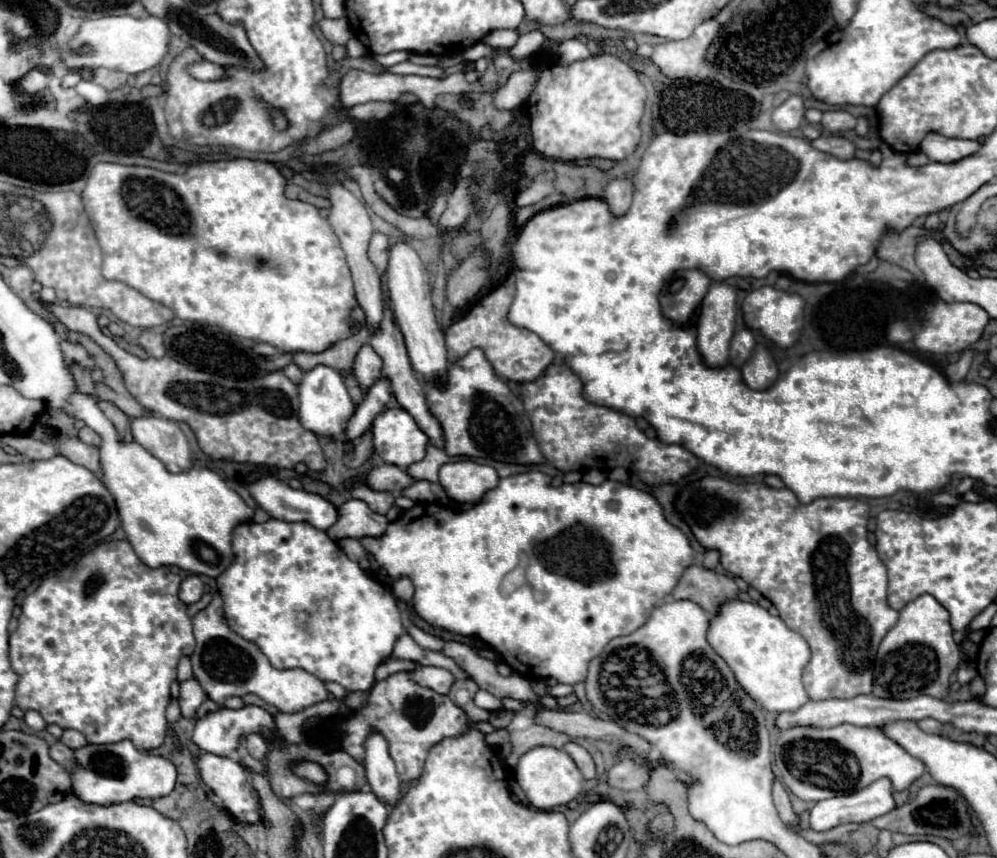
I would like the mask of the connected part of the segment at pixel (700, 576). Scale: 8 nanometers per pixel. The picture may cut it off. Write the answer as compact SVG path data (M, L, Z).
M691 565L685 569L679 585L673 591L673 599L689 599L709 613L717 613L717 607L729 599L737 599L739 587L727 575L719 575L711 569Z

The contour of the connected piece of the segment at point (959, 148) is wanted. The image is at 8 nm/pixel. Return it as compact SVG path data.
M927 133L923 137L923 143L919 151L923 151L931 161L939 163L953 163L957 159L963 159L965 155L971 155L977 151L979 143L977 141L967 141L967 139L949 139L939 133Z

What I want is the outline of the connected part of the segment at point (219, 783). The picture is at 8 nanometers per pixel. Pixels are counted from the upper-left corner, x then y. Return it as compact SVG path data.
M201 753L195 759L195 765L197 765L197 771L201 773L203 783L219 797L217 801L235 819L241 819L241 821L247 821L247 823L259 821L259 817L261 817L261 805L259 805L259 799L257 799L257 791L253 791L249 773L247 773L247 769L243 765L239 765L237 761L231 761L229 757L221 757L221 755L215 755L215 753Z

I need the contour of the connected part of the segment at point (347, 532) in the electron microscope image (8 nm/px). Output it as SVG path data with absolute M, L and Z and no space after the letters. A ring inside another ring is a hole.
M349 499L339 507L339 519L337 523L327 531L327 535L333 541L339 541L343 537L365 537L365 535L381 535L387 527L387 517L379 515L369 509L365 501Z

